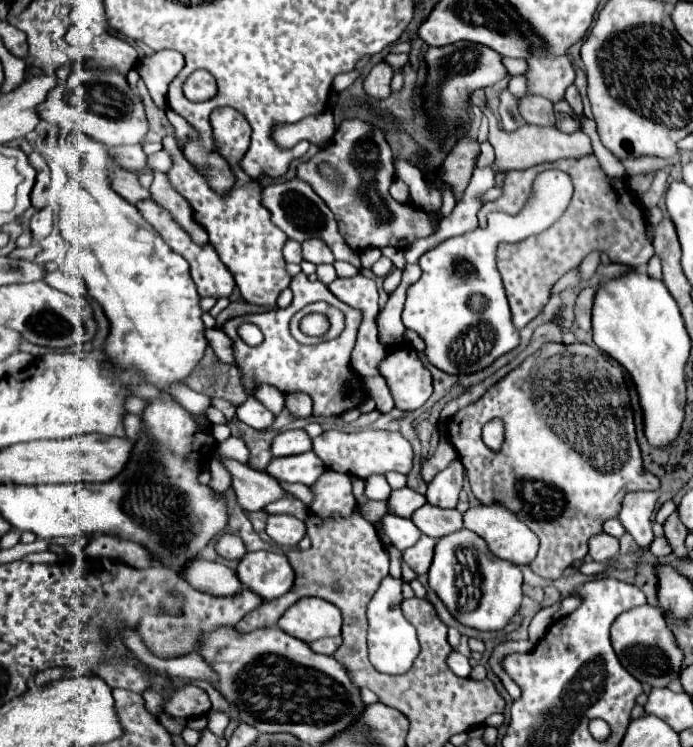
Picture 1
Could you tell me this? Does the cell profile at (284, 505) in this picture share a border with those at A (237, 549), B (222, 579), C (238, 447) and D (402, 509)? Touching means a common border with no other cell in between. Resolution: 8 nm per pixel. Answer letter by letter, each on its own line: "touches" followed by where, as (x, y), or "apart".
A: apart
B: apart
C: apart
D: apart

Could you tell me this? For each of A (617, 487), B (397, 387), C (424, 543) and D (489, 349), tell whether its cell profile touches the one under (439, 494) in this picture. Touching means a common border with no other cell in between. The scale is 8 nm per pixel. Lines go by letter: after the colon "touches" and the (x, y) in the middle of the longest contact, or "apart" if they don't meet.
A: touches (463, 468)
B: apart
C: apart
D: apart

